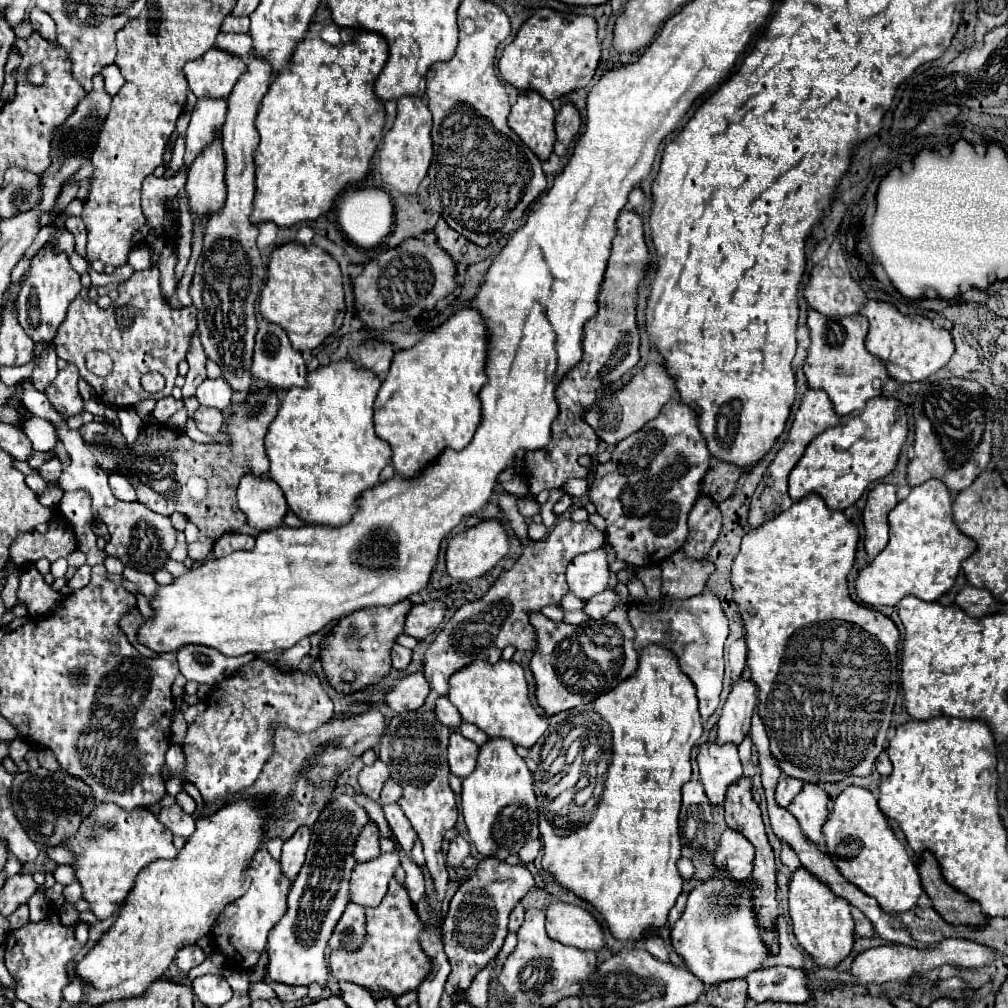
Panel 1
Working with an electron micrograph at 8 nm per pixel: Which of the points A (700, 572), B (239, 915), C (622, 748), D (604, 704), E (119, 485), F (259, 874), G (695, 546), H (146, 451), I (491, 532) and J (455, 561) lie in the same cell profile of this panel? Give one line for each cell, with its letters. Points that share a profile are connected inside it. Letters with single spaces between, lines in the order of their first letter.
A
B F
C D
E
G
H
I J

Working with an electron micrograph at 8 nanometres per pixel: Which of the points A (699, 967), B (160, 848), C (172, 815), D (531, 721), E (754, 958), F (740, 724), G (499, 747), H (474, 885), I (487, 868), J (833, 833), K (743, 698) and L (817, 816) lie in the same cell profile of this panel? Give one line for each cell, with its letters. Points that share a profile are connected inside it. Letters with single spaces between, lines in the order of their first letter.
A E
B
C
D
F K
G
H I
J
L

